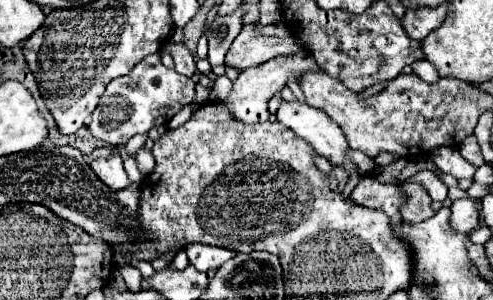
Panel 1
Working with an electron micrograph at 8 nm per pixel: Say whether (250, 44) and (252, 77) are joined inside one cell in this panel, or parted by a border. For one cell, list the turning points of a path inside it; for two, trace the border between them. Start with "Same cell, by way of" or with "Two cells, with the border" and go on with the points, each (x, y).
Two cells, with the border (241, 71), (260, 66), (263, 62), (268, 62), (279, 56), (291, 57), (307, 54)

